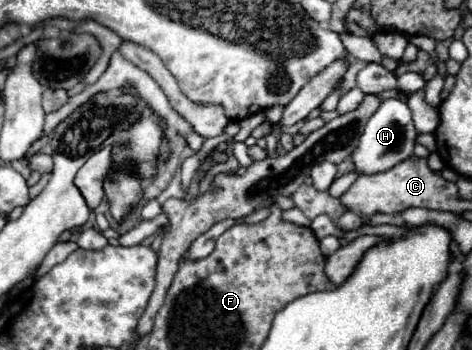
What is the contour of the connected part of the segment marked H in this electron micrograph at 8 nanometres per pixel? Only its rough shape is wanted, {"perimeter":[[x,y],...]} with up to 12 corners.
{"perimeter":[[381,101],[353,153],[371,175],[413,155],[409,105]]}

